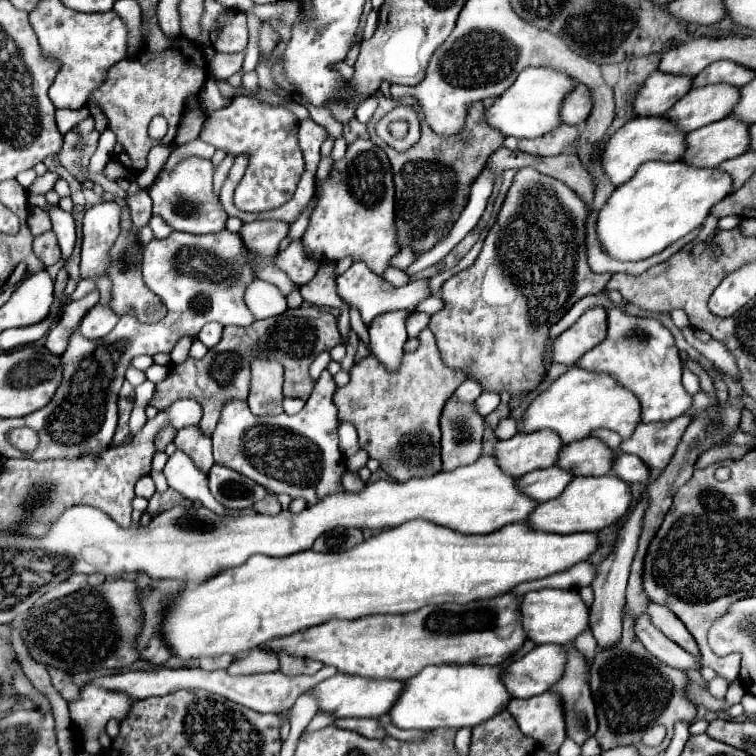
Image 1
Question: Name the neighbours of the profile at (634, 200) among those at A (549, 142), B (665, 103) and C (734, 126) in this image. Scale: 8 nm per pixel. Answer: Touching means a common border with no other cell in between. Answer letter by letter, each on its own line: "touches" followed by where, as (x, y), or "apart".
A: apart
B: apart
C: touches (696, 166)

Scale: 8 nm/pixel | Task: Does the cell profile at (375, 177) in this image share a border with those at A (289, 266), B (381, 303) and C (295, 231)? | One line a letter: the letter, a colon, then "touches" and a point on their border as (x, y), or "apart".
A: touches (306, 254)
B: touches (368, 268)
C: touches (309, 217)

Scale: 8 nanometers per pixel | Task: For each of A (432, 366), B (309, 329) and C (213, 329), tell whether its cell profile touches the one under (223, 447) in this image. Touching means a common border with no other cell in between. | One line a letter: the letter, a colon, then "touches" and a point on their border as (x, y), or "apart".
A: touches (336, 406)
B: touches (221, 409)
C: apart

